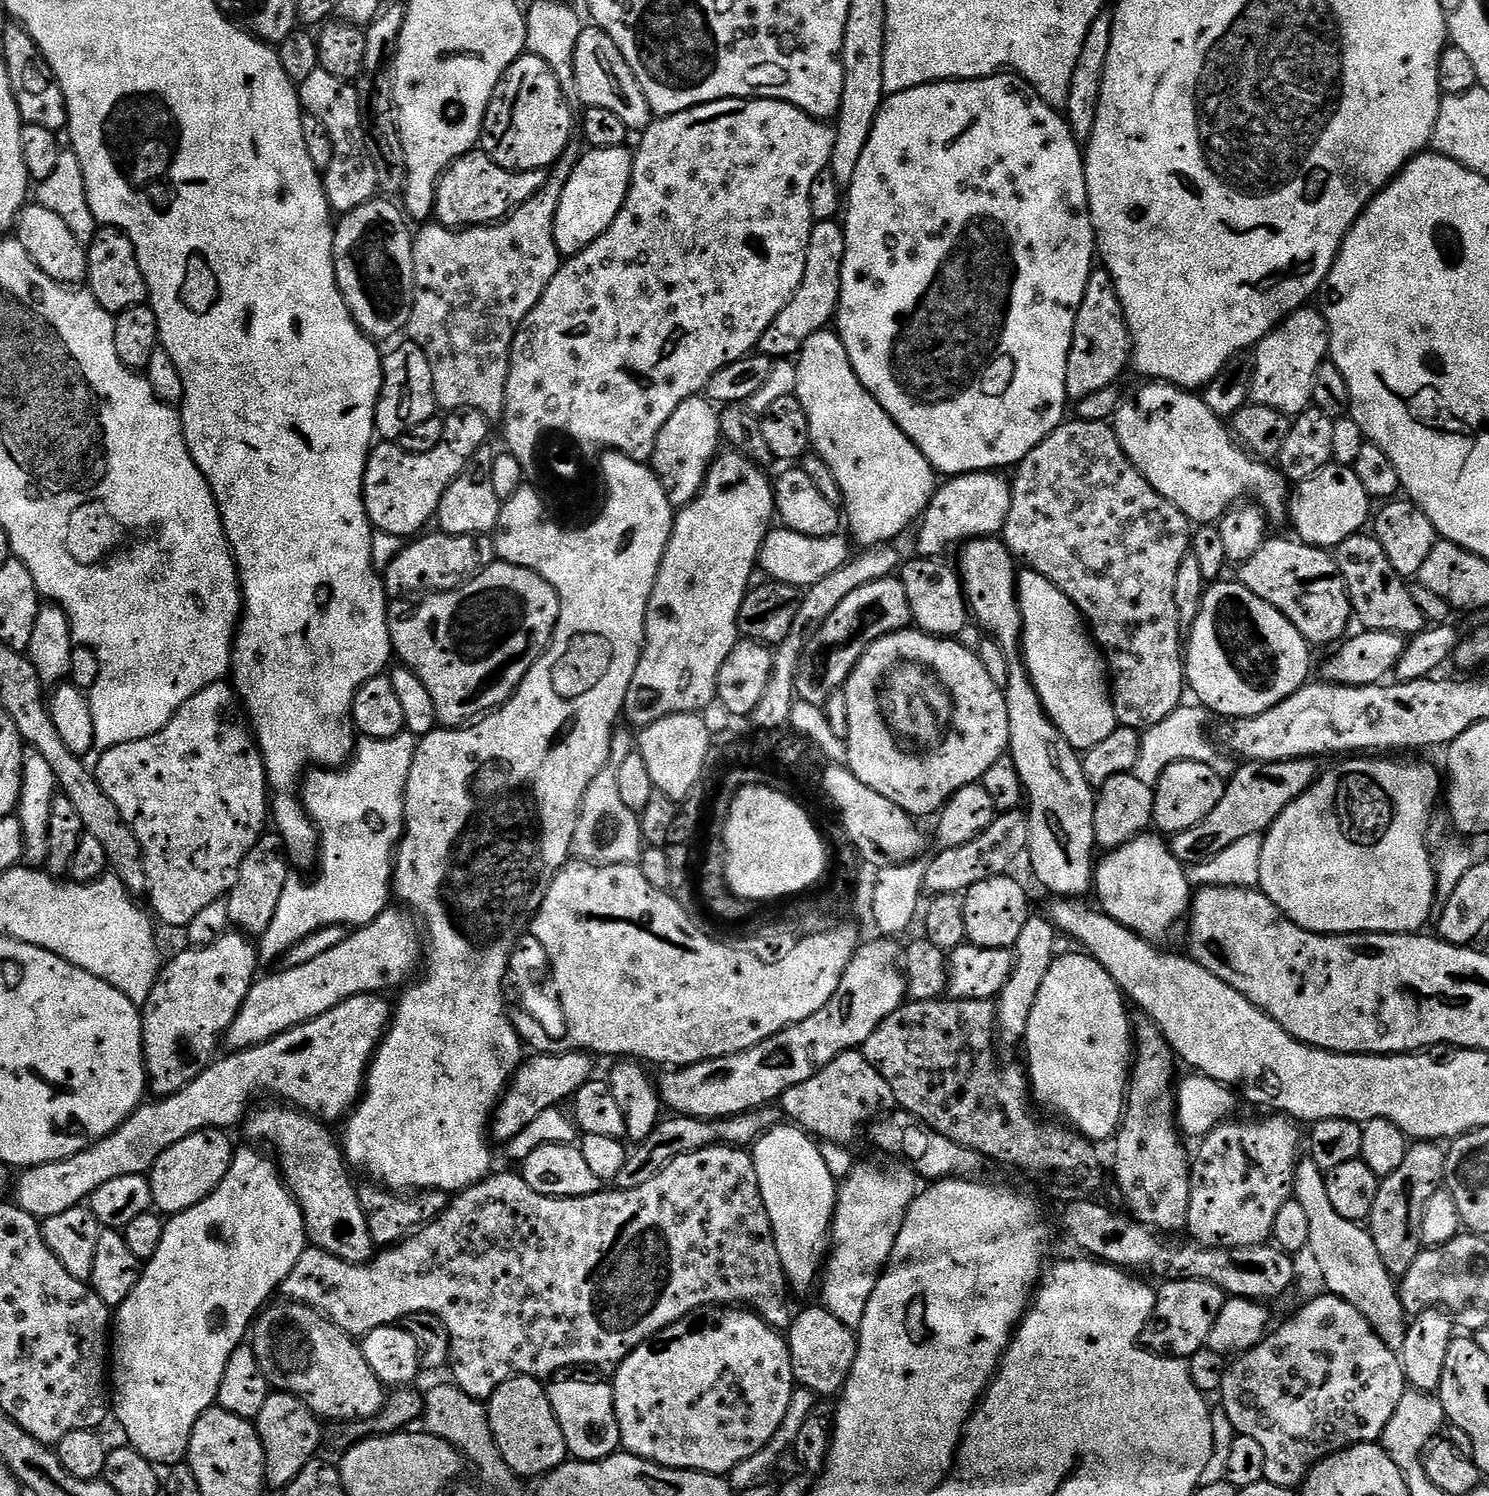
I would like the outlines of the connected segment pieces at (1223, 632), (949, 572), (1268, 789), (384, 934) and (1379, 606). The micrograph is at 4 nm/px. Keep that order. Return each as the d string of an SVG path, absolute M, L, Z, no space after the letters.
M1216 582L1205 591L1198 618L1190 626L1186 636L1184 652L1184 674L1187 687L1197 696L1199 703L1209 713L1227 718L1247 718L1257 716L1274 706L1278 706L1290 694L1309 683L1308 671L1312 668L1312 656L1308 641L1298 634L1298 630L1270 602L1262 602L1242 583L1224 584Z
M940 558L905 559L898 569L898 578L906 586L906 602L910 602L912 624L929 636L956 638L970 622L968 602L957 569Z
M1312 758L1265 764L1241 763L1225 783L1218 806L1214 806L1214 810L1210 810L1210 814L1206 814L1206 818L1202 818L1198 826L1185 832L1177 832L1171 837L1172 853L1185 866L1203 866L1212 857L1222 854L1226 846L1234 846L1238 838L1250 838L1267 832L1280 817L1282 810L1286 810L1290 802L1297 800L1316 781L1316 764L1317 761Z
M395 907L385 908L372 924L349 931L346 939L326 950L326 954L318 954L314 962L293 968L283 967L273 976L261 975L246 994L246 1002L242 1002L228 1033L222 1037L223 1043L227 1047L229 1044L232 1052L253 1048L294 1026L334 1010L334 1006L350 998L361 994L380 994L385 991L383 988L388 987L399 989L405 982L411 981L412 971L415 968L417 971L422 964L422 932L407 911Z
M1346 538L1346 542L1342 542L1334 552L1336 564L1346 582L1355 619L1361 620L1364 623L1361 625L1369 632L1393 632L1405 638L1417 636L1424 631L1426 621L1422 610L1418 610L1414 602L1411 587L1405 577L1394 570L1394 566L1387 564L1386 550L1382 550L1375 538L1360 539L1364 538Z

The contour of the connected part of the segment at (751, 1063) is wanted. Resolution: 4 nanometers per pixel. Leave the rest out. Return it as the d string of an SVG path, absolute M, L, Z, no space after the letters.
M879 938L869 944L861 943L852 955L850 966L842 974L842 982L838 982L838 990L834 990L834 998L822 1006L822 1010L797 1024L784 1028L776 1036L758 1042L745 1052L726 1054L722 1058L703 1060L697 1064L687 1064L685 1068L672 1068L661 1080L658 1080L660 1099L665 1109L682 1116L697 1116L699 1120L718 1120L725 1116L737 1116L743 1112L752 1112L779 1101L780 1095L790 1086L798 1086L798 1082L806 1082L806 1078L814 1078L818 1070L825 1064L834 1062L844 1052L859 1049L870 1038L880 1023L888 1018L894 1010L900 1008L906 1000L906 977L901 968L902 948L892 938Z

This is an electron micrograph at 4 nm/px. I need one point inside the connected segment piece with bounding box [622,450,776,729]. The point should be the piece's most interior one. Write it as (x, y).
(690, 628)

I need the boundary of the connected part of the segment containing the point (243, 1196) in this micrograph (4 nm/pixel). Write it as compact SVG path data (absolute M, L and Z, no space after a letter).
M248 1146L245 1152L237 1151L233 1155L226 1178L222 1178L219 1186L209 1196L202 1198L198 1206L190 1206L190 1210L179 1212L165 1223L162 1242L158 1242L158 1251L154 1258L143 1265L140 1281L134 1286L126 1302L122 1302L114 1312L114 1327L110 1332L110 1388L114 1393L114 1420L116 1416L117 1422L124 1427L124 1436L128 1439L125 1441L136 1448L142 1458L157 1466L178 1464L187 1457L190 1434L198 1418L202 1418L204 1411L216 1404L216 1395L222 1386L222 1374L226 1374L226 1362L230 1362L230 1354L234 1354L234 1350L245 1343L256 1317L273 1299L272 1291L275 1288L277 1291L283 1285L290 1270L294 1270L298 1258L302 1258L305 1248L310 1244L308 1235L304 1233L302 1210L296 1205L296 1199L289 1192L287 1183L278 1175L277 1161L272 1158L267 1160L255 1151L259 1152L252 1146Z

